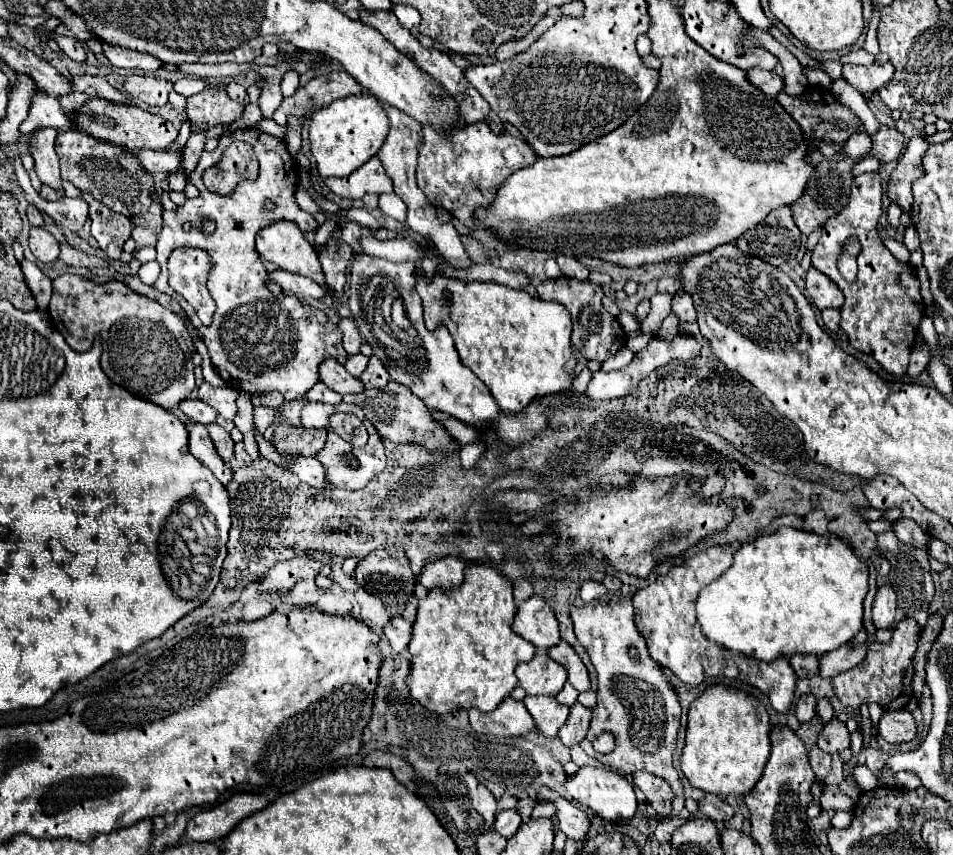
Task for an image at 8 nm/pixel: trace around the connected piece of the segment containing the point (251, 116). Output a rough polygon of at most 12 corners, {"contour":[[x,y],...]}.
{"contour":[[247,104],[237,128],[255,126],[261,116],[257,104]]}

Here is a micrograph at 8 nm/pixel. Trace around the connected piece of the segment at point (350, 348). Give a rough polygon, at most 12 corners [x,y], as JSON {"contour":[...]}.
{"contour":[[343,318],[343,348],[357,354],[363,338],[351,318]]}

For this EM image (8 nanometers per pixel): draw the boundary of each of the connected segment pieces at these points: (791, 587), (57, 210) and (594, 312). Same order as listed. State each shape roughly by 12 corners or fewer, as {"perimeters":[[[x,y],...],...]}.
{"perimeters":[[[779,528],[701,588],[701,632],[771,662],[863,628],[867,562]],[[23,164],[15,166],[23,196],[73,232],[89,218],[83,198],[47,202],[33,190]],[[549,278],[541,300],[567,306],[573,348],[605,362],[625,332],[603,308],[603,288],[589,280]]]}

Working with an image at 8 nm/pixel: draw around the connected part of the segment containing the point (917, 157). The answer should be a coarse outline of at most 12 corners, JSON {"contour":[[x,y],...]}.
{"contour":[[909,140],[891,172],[887,192],[903,212],[913,206],[911,184],[923,174],[921,158],[929,144]]}

